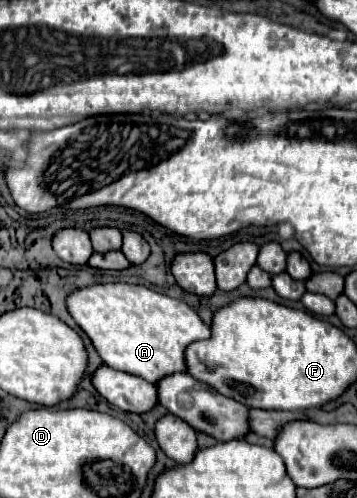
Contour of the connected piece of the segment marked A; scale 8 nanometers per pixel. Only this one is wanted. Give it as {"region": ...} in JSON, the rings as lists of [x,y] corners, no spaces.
{"region":[[[108,282],[108,284],[92,284],[78,288],[66,296],[66,310],[74,318],[74,322],[82,328],[82,332],[90,338],[94,350],[98,352],[98,356],[106,366],[140,376],[152,384],[164,378],[166,374],[184,372],[186,370],[184,348],[194,340],[204,340],[210,336],[210,328],[186,302],[158,294],[142,284]]]}

